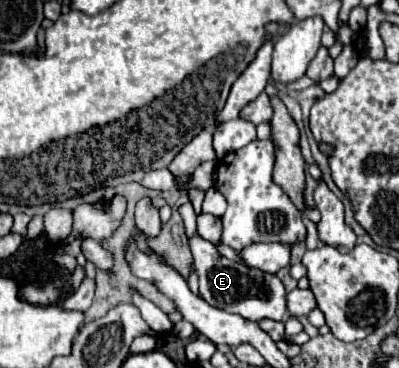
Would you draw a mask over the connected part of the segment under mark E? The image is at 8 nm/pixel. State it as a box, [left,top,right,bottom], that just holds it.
[191,236,289,322]

